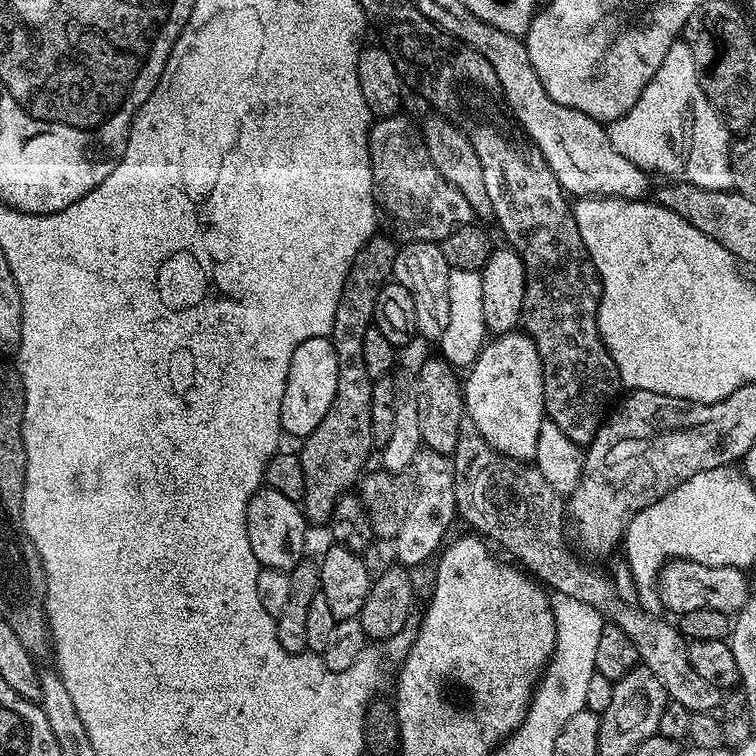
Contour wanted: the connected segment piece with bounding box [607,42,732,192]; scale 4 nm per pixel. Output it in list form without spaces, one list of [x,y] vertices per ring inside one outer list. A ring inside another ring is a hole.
[[[677,42],[666,50],[662,66],[650,78],[636,105],[622,118],[611,121],[607,130],[614,150],[648,174],[657,172],[664,176],[660,178],[702,186],[706,192],[732,188],[730,133],[698,82],[694,54],[686,43]]]

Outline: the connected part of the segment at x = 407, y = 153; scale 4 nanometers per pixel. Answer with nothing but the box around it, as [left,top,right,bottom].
[366,114,474,242]

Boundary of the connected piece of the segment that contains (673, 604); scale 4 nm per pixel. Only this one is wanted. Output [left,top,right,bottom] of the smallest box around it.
[656,560,750,614]

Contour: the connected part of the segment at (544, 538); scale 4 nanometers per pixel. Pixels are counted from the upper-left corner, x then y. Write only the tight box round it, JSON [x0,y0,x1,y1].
[454,422,722,714]

